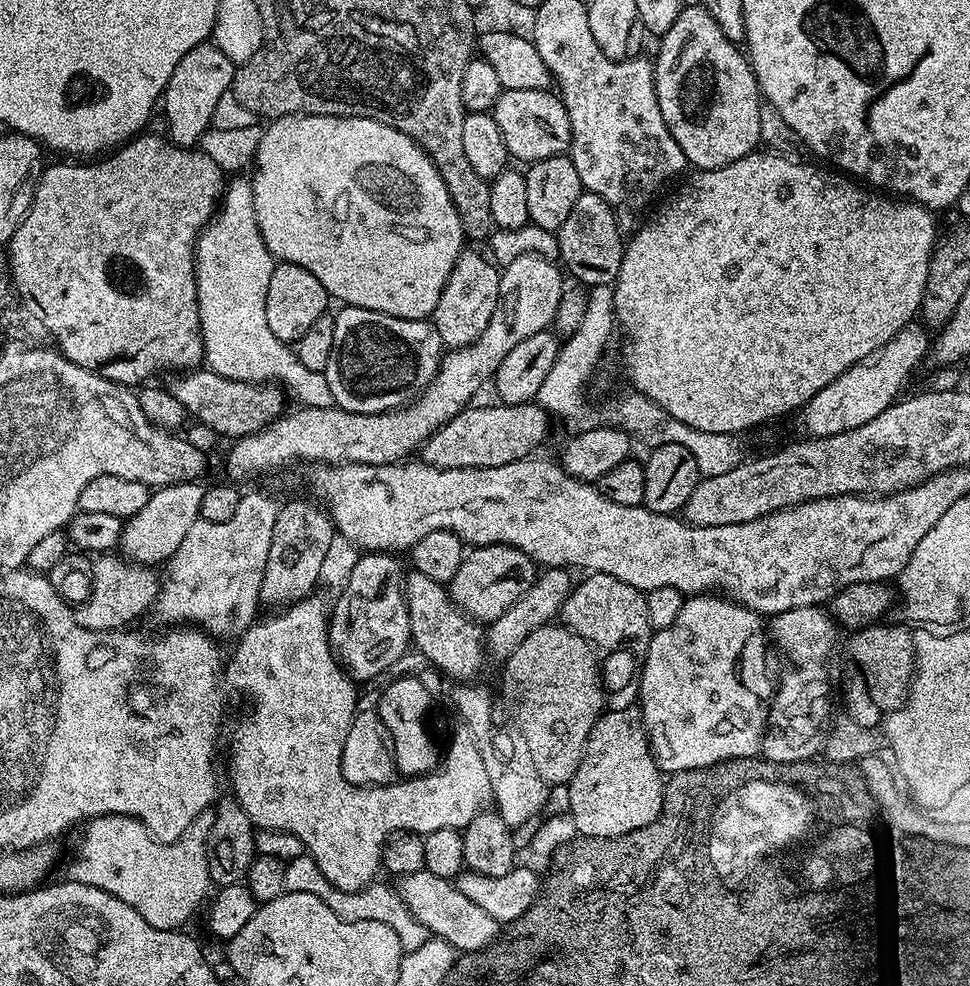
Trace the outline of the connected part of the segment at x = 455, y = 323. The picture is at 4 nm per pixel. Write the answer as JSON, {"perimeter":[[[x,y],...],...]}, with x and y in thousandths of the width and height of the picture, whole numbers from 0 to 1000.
{"perimeter":[[[486,254],[475,256],[472,266],[468,266],[468,274],[464,274],[464,282],[460,282],[452,310],[447,310],[443,324],[459,352],[463,354],[475,353],[491,346],[513,309],[516,273],[510,267],[500,264]]]}

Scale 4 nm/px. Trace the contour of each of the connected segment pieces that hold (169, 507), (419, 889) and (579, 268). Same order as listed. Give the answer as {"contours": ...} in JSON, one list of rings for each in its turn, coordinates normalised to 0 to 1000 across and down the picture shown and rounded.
{"contours":[[[[206,489],[196,491],[180,491],[170,495],[160,496],[154,502],[151,513],[142,517],[142,521],[128,527],[128,537],[124,543],[123,559],[137,572],[145,574],[168,573],[188,554],[196,533],[206,526],[208,501],[211,492]]],[[[436,883],[415,889],[411,894],[410,904],[423,927],[427,927],[427,931],[431,931],[431,935],[435,935],[446,950],[459,953],[471,967],[498,966],[516,944],[518,938],[505,931],[501,923],[485,915],[485,911],[480,911],[480,907],[476,907],[467,894],[452,890],[452,886]]],[[[599,194],[596,205],[592,205],[592,213],[588,213],[584,225],[579,225],[572,239],[576,267],[587,281],[590,279],[594,283],[591,285],[602,290],[634,289],[637,274],[641,274],[645,243],[637,229],[633,213],[625,204],[616,201],[616,197]]]]}

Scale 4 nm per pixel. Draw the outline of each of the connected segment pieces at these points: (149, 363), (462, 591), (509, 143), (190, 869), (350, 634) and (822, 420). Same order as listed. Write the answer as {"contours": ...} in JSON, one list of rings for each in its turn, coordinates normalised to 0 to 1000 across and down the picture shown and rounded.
{"contours":[[[[145,136],[133,142],[131,146],[98,164],[51,165],[41,175],[41,184],[37,187],[31,213],[23,220],[19,233],[6,248],[8,269],[12,275],[12,291],[16,293],[21,307],[25,309],[29,319],[37,320],[39,327],[47,331],[56,349],[58,345],[57,352],[60,356],[72,367],[94,377],[100,377],[105,383],[133,391],[144,391],[156,386],[156,381],[164,373],[198,375],[210,364],[210,348],[206,342],[206,319],[202,301],[200,248],[210,228],[223,218],[233,190],[232,175],[228,174],[227,169],[213,156],[201,149],[186,150],[168,137],[153,137]]],[[[506,552],[496,556],[488,555],[479,563],[472,582],[460,593],[462,602],[479,625],[487,626],[496,634],[503,635],[526,619],[544,598],[555,585],[555,573],[538,558],[521,552]]],[[[519,90],[505,116],[509,124],[513,124],[513,132],[518,132],[518,144],[522,144],[522,152],[529,163],[541,162],[541,167],[547,168],[555,162],[582,157],[590,149],[588,116],[584,116],[584,108],[572,92]]],[[[208,826],[204,830],[200,830],[197,840],[180,852],[178,856],[166,856],[160,848],[156,847],[145,832],[139,832],[136,828],[100,828],[90,837],[91,840],[87,844],[87,849],[82,852],[82,857],[78,860],[78,869],[70,876],[70,884],[68,884],[69,891],[76,895],[85,895],[89,899],[101,899],[101,903],[109,903],[113,907],[118,907],[122,911],[126,911],[126,915],[130,915],[130,919],[138,919],[138,923],[142,923],[142,927],[146,927],[146,931],[151,931],[151,935],[155,935],[155,939],[159,939],[163,943],[175,943],[180,945],[191,940],[190,936],[201,927],[211,916],[210,913],[210,897],[215,896],[214,879],[212,878],[212,866],[210,865],[210,853],[214,851],[214,843],[219,837],[219,828]]],[[[375,560],[362,579],[360,590],[345,605],[346,614],[343,617],[341,614],[338,651],[364,691],[384,690],[387,686],[394,685],[399,677],[406,676],[420,663],[421,657],[423,661],[423,623],[416,605],[419,576],[412,573],[411,567],[411,563],[402,560]]],[[[941,327],[935,329],[929,337],[922,339],[918,347],[913,347],[905,355],[901,355],[893,363],[889,363],[876,375],[864,379],[856,391],[847,391],[835,408],[827,415],[829,434],[834,443],[859,442],[872,436],[880,436],[885,432],[893,432],[900,424],[905,424],[909,416],[924,409],[932,387],[939,381],[940,376],[952,367],[953,361],[959,357],[959,339],[956,332]]]]}

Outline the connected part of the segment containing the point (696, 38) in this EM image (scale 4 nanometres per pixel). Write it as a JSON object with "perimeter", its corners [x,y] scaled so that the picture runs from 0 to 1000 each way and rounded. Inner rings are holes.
{"perimeter":[[[707,6],[678,45],[680,54],[674,57],[678,108],[710,167],[718,172],[743,170],[780,153],[786,98],[779,76],[770,56],[740,30],[730,11]]]}

